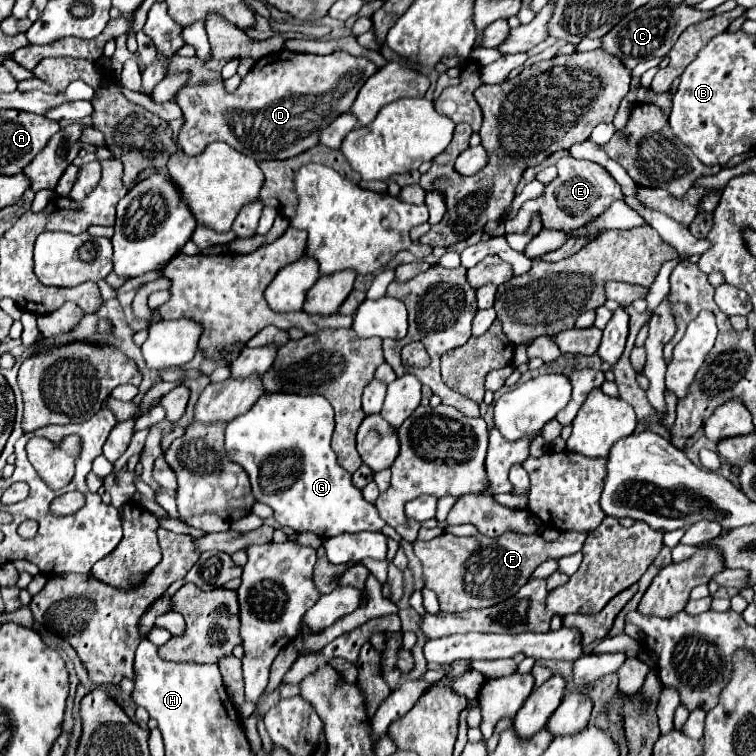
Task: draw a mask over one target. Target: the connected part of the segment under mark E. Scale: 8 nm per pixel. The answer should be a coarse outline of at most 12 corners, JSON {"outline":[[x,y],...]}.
{"outline":[[564,156],[558,178],[524,202],[506,232],[524,234],[534,214],[572,232],[624,198],[596,162]]}

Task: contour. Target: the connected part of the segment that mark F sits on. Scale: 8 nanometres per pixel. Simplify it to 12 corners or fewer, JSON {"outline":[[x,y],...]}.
{"outline":[[586,532],[414,542],[442,612],[514,596]]}

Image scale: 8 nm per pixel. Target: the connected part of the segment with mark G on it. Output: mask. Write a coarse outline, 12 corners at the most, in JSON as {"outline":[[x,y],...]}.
{"outline":[[262,394],[226,452],[282,526],[386,522],[330,448],[324,396]]}

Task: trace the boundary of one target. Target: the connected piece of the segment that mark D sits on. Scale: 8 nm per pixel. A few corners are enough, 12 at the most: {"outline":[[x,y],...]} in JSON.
{"outline":[[280,50],[184,86],[182,150],[286,160],[354,104],[366,56]]}

